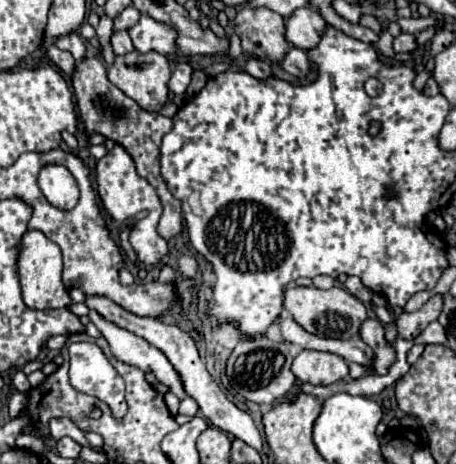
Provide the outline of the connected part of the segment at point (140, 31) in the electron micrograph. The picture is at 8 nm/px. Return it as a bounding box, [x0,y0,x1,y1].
[127,16,177,54]

